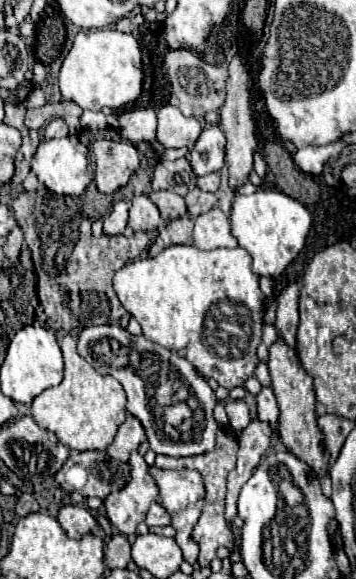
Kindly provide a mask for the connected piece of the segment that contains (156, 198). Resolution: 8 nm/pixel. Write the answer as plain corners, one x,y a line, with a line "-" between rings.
153,191
149,197
159,207
161,217
165,221
171,221
171,219
177,219
177,217
187,215
185,201
177,193
171,193
171,191

